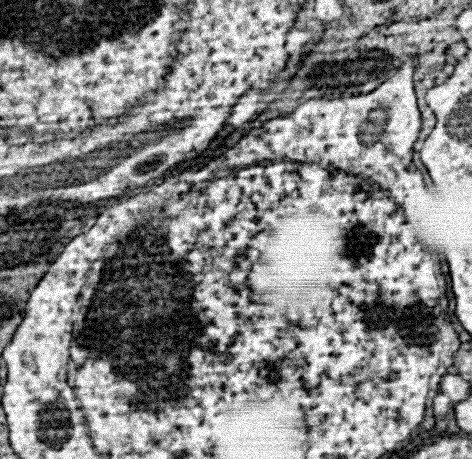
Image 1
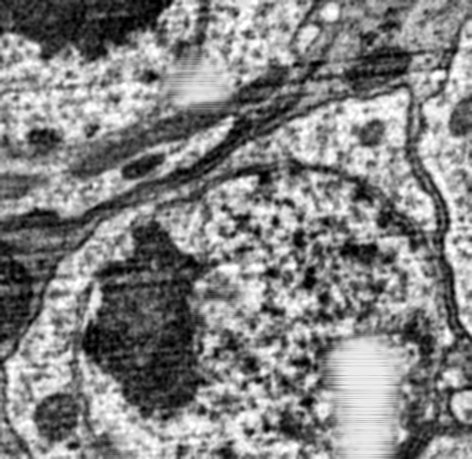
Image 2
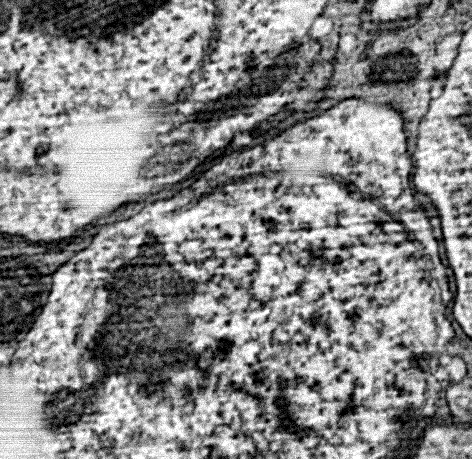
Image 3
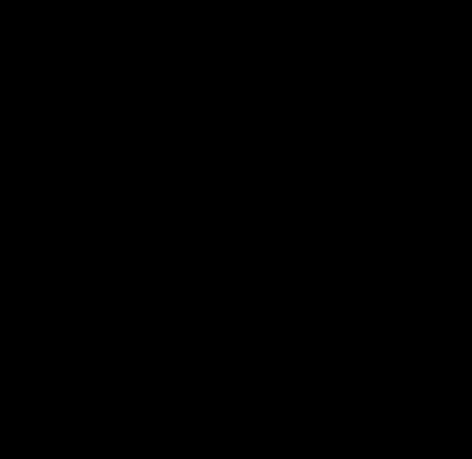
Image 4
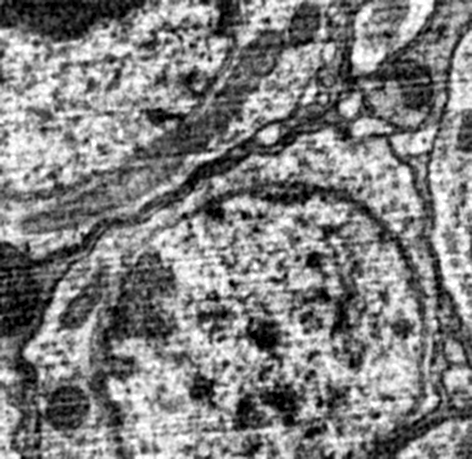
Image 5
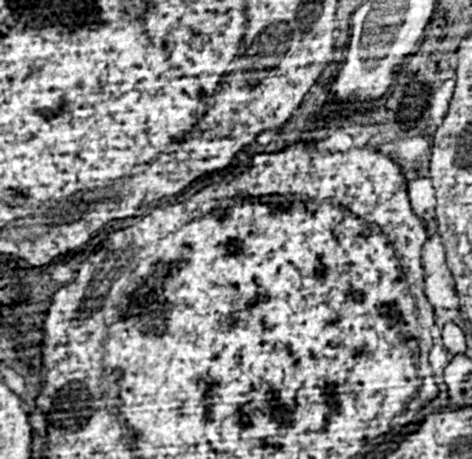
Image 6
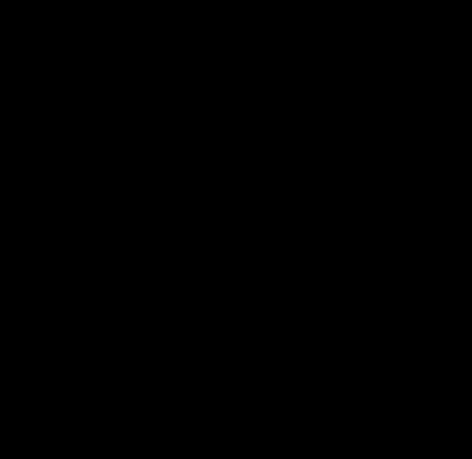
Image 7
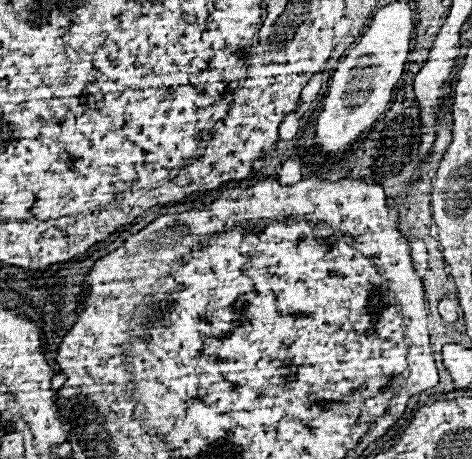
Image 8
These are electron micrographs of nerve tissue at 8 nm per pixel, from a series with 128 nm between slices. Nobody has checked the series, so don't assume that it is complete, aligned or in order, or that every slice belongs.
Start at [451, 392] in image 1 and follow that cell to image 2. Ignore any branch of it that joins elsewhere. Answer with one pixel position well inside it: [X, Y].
[455, 376]

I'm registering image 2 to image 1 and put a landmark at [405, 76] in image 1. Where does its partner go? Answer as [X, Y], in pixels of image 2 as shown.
[405, 76]

